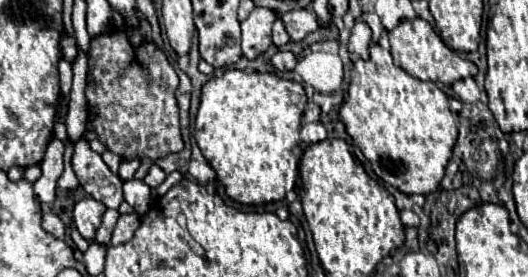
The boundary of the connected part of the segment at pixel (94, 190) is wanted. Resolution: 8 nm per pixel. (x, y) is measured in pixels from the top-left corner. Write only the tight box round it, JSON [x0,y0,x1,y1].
[72,140,122,208]

